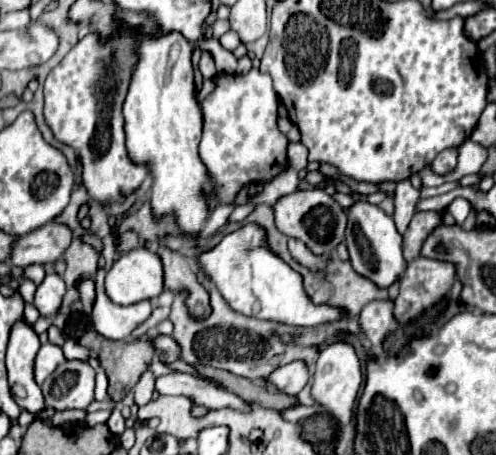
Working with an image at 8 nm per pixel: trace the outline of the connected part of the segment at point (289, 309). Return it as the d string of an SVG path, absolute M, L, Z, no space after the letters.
M245 223L233 233L227 233L219 245L199 251L197 265L215 283L227 305L237 313L297 327L319 327L323 323L339 323L345 319L343 309L327 303L315 305L311 301L305 293L303 277L269 249L267 233L261 225Z

